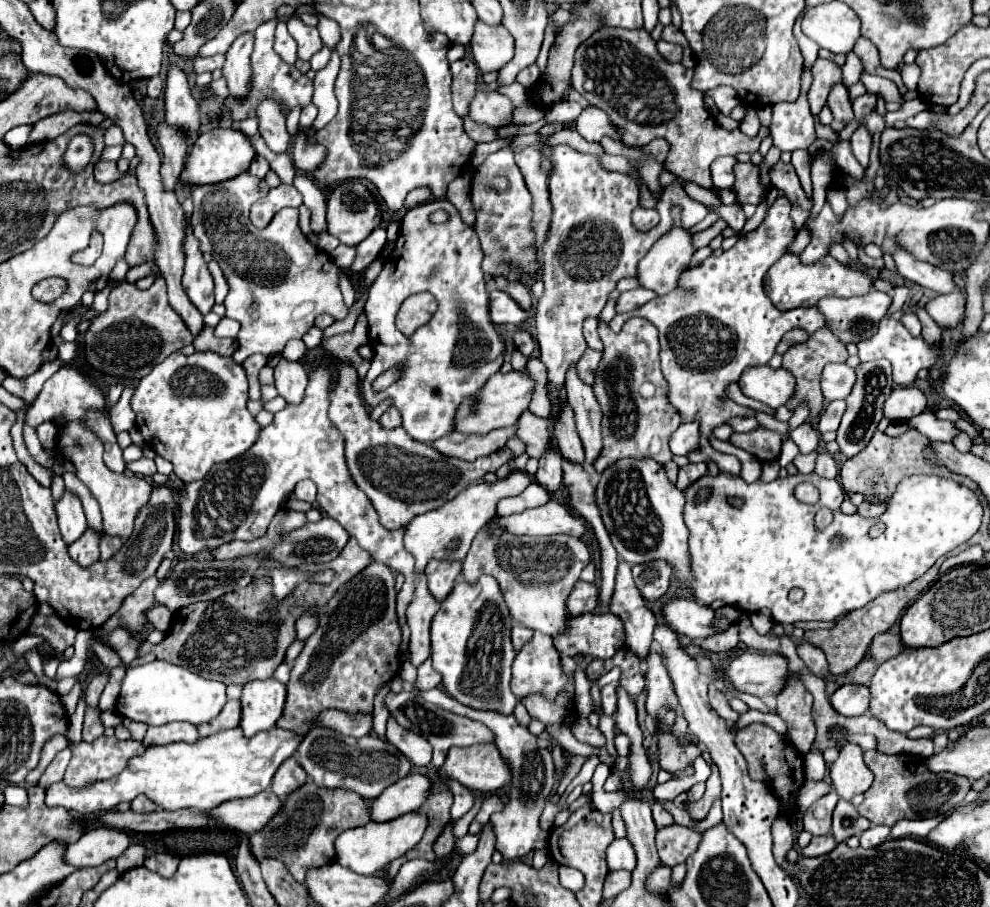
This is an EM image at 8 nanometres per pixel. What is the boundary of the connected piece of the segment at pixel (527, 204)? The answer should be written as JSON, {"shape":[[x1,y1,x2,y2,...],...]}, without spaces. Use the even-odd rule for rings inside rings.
{"shape":[[503,147,497,153,489,155,475,173,475,179,471,183,471,199,477,211,477,235,481,241,481,247,485,251,483,259,483,273,485,275,505,275,509,277,509,265,513,263,521,273,537,273,541,267,539,255,529,249,533,241,531,233,531,193,525,187,523,175,513,159,513,149]]}

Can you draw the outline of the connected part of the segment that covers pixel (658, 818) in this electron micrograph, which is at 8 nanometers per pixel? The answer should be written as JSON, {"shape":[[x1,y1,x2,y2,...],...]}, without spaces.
{"shape":[[655,801,655,803,653,803,653,819,655,819,655,825,657,825,657,827,665,827,665,825,675,823,675,821,673,821,673,815,663,807,661,801]]}

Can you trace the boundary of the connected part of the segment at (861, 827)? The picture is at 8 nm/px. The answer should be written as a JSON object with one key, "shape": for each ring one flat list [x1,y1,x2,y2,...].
{"shape":[[839,799,835,813,833,813,833,835,841,843,849,839,851,835,861,835,871,823,859,815,859,811,853,807,851,801]]}

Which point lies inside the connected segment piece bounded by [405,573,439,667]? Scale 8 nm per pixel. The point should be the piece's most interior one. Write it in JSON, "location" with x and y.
{"location":[420,611]}

